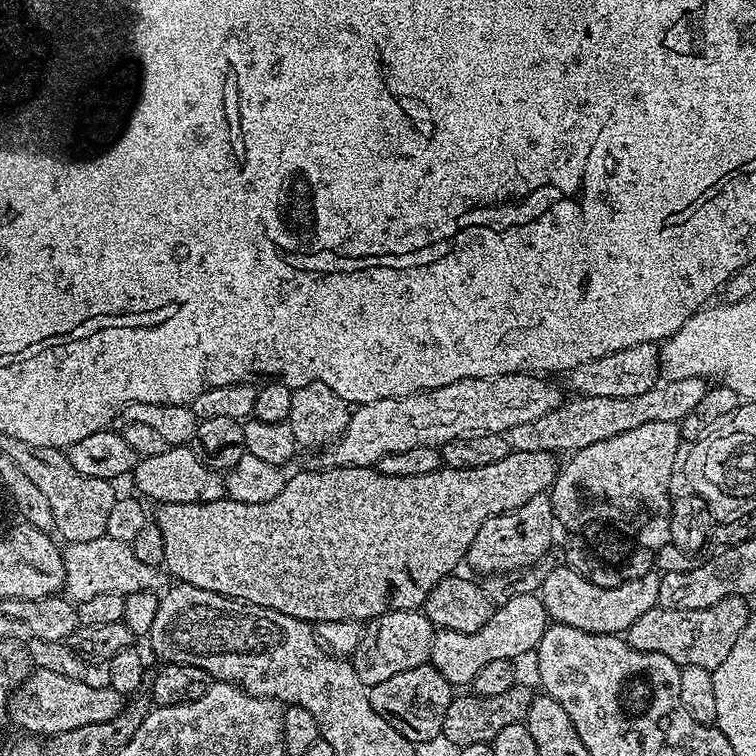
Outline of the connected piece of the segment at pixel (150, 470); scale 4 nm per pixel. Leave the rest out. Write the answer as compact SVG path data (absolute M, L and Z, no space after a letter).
M170 446L162 454L137 459L136 468L130 473L130 480L136 483L135 491L145 501L156 500L157 505L209 504L225 499L226 496L224 476L215 468L204 464L197 453L188 446Z

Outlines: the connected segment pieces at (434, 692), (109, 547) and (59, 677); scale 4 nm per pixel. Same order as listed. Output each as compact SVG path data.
M431 664L414 666L414 670L402 670L402 674L394 674L394 678L386 678L386 682L378 682L368 689L370 706L406 738L419 746L430 738L441 735L446 722L446 710L450 710L450 702L454 698L454 685Z
M104 535L94 538L94 542L74 542L63 549L64 554L64 587L67 599L79 602L94 598L98 594L122 594L129 596L138 590L159 589L161 569L148 566L138 560L138 554L130 544L123 544L114 538Z
M36 668L13 692L8 711L11 723L25 728L25 733L51 738L66 730L78 730L78 726L113 720L123 710L125 703L125 696L113 688L98 690L94 686L86 686L84 679L66 678L62 674L50 674L50 670Z

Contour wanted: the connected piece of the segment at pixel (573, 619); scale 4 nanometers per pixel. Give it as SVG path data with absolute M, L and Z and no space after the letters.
M552 566L549 567L548 576L544 579L544 585L540 587L538 595L543 600L549 617L555 623L578 626L578 630L594 634L615 636L627 633L628 628L641 614L646 614L646 610L659 605L660 576L652 571L640 580L628 580L623 584L605 586L590 582L573 568Z

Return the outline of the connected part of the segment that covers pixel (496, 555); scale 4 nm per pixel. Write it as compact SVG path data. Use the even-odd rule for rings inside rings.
M551 495L530 498L530 502L522 502L522 506L494 518L486 518L486 522L482 522L482 530L474 534L474 542L470 542L468 547L467 567L472 567L476 572L488 572L487 574L507 574L531 568L533 564L541 563L545 559L544 555L551 550L556 527L558 521Z

